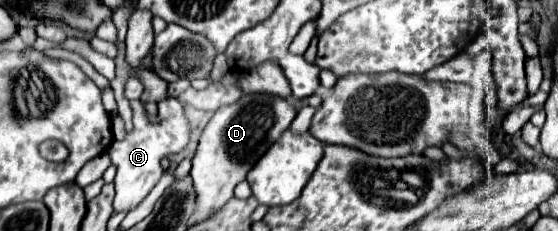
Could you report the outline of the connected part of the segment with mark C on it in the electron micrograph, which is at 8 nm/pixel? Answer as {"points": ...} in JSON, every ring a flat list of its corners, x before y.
{"points":[[166,98,158,102,160,122,150,122,142,114,142,102,132,102,134,110,134,128,126,134,122,142,114,142,108,150,112,164,118,168,114,184,116,184,116,198,114,198,114,210,132,210,136,204,142,202,142,198,156,186,160,180,160,160,166,156,174,156,182,152,190,142,190,122,186,116,184,106,176,98]]}

